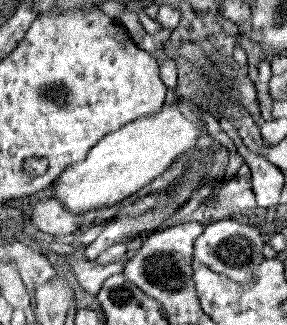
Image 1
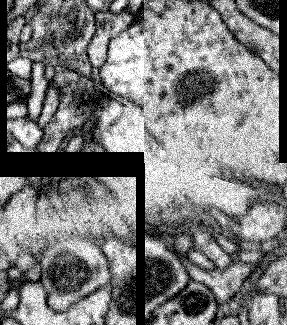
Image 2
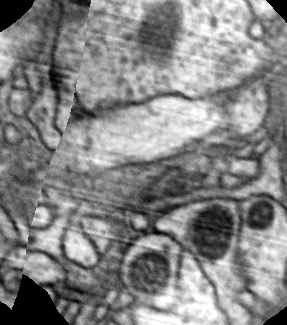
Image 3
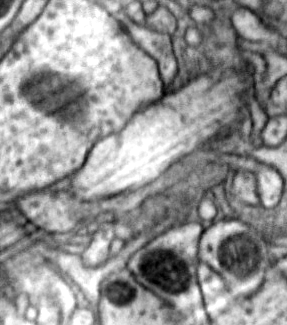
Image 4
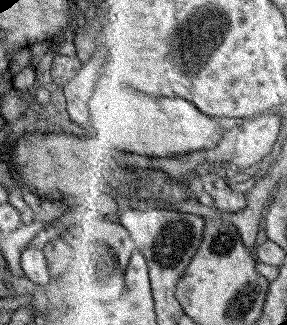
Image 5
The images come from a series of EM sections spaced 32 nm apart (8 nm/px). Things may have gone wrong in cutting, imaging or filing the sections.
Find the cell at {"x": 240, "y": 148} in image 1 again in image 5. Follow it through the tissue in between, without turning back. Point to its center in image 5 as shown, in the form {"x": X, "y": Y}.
{"x": 34, "y": 263}

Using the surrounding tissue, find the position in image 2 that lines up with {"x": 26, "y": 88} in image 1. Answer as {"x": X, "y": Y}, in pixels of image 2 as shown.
{"x": 224, "y": 80}

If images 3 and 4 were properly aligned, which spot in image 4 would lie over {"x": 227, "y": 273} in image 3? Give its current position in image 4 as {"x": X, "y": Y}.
{"x": 185, "y": 310}

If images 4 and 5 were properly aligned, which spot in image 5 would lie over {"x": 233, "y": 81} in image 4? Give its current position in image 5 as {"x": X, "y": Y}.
{"x": 23, "y": 153}

